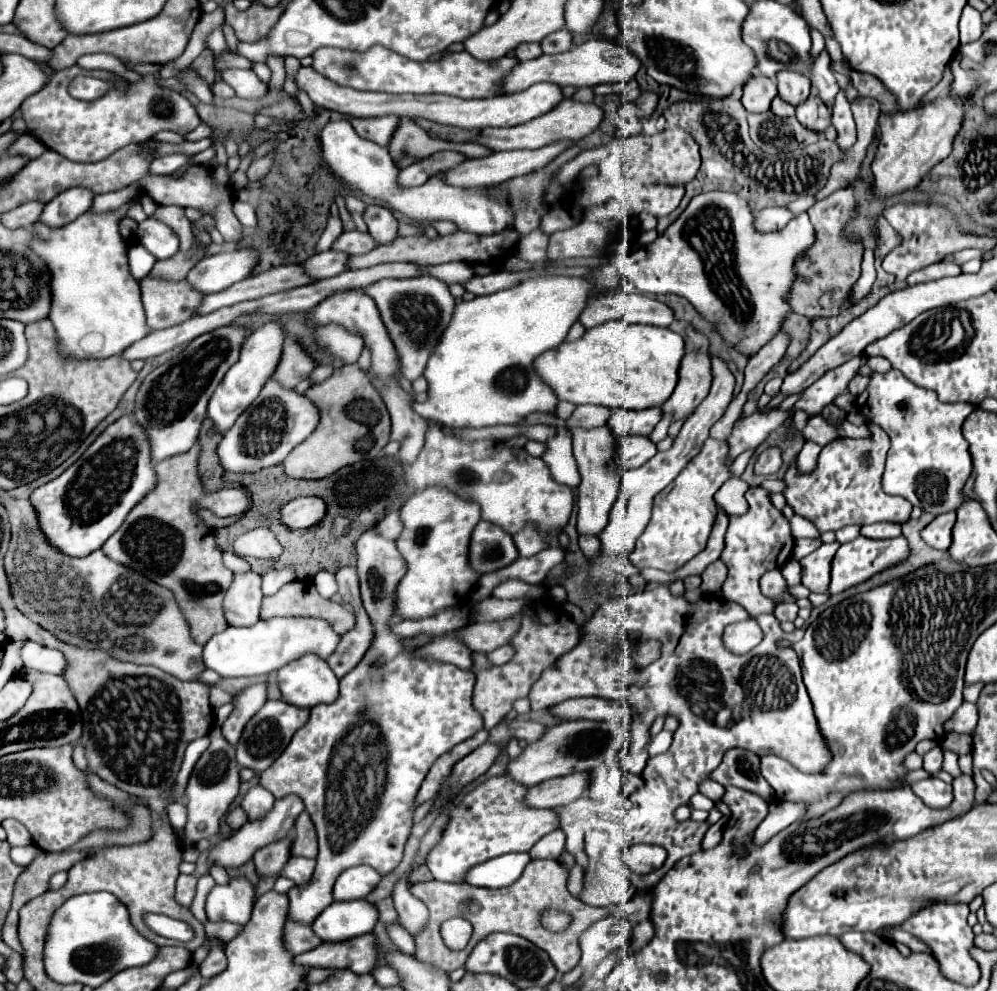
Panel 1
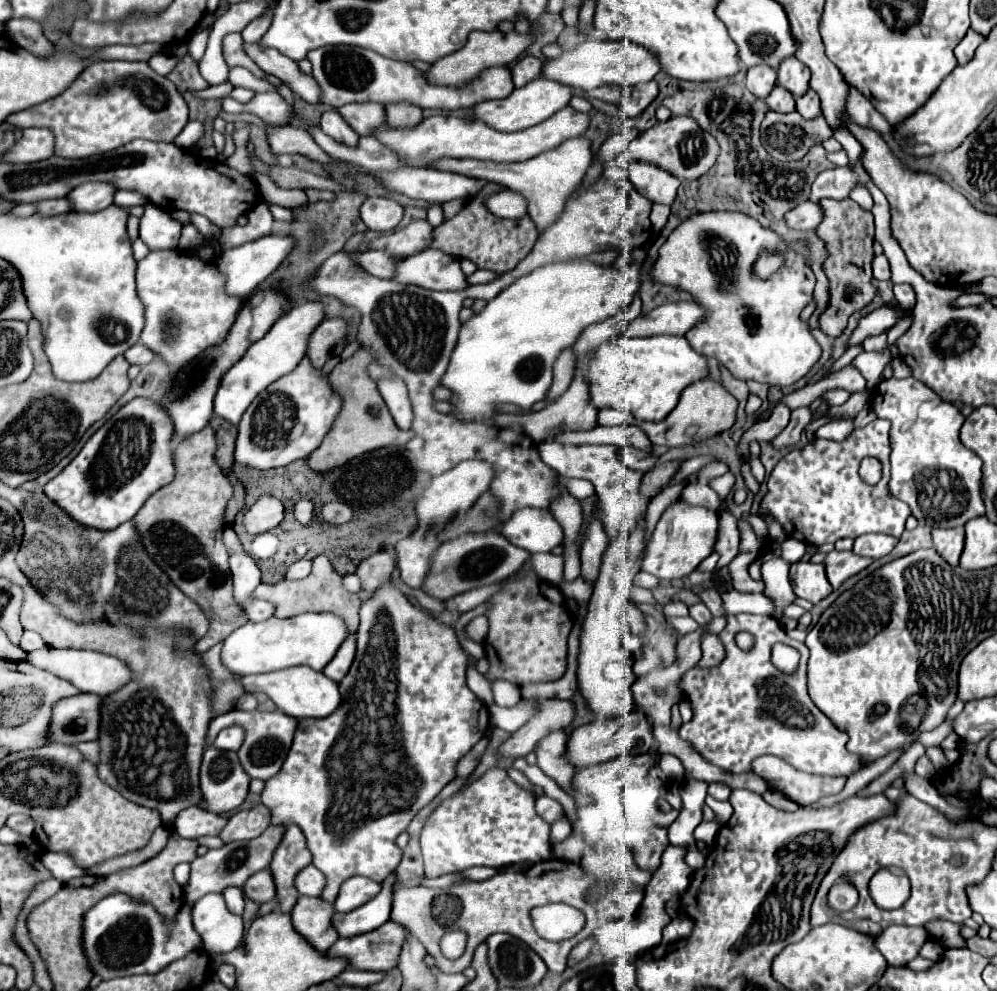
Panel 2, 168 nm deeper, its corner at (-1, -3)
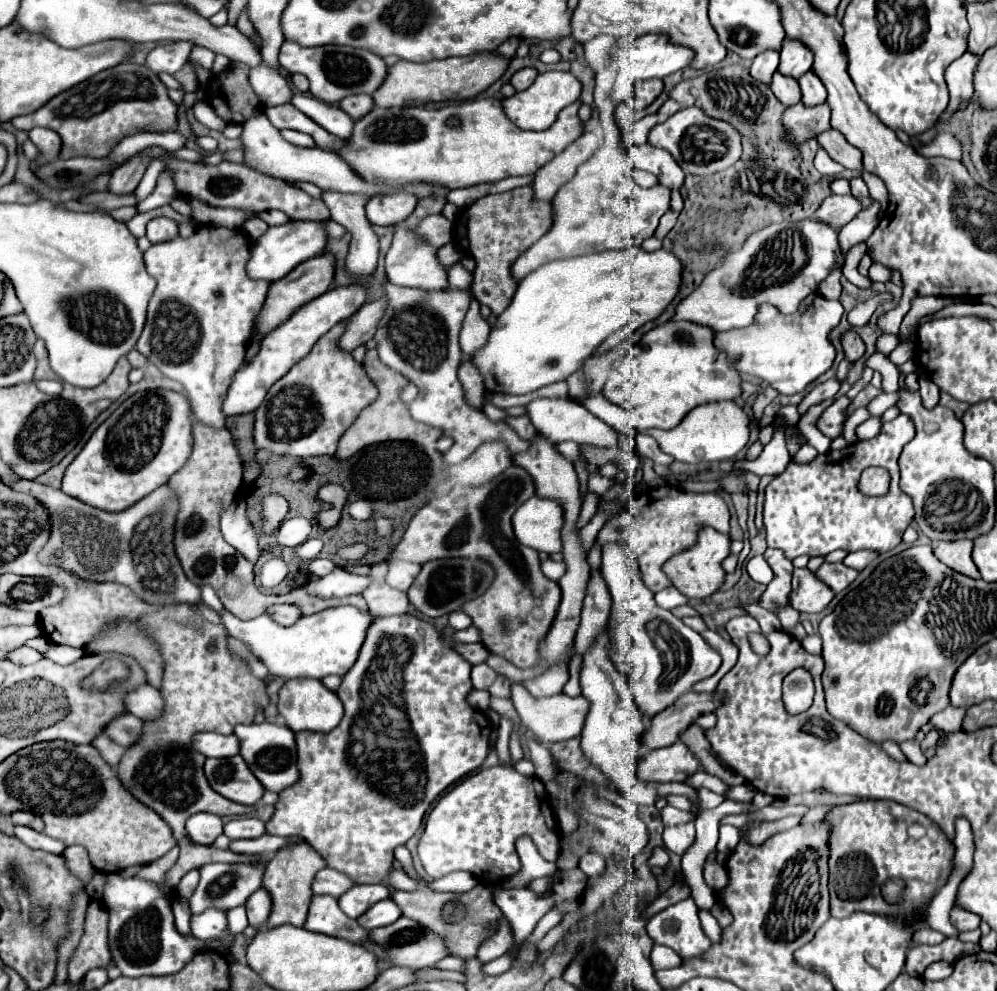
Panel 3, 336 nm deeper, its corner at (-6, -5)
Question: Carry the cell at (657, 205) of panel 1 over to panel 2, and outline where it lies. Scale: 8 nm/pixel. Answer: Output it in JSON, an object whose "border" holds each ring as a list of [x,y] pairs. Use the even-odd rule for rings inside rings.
{"border":[[[629,160],[629,178],[635,184],[635,188],[645,196],[651,198],[651,202],[659,204],[671,204],[677,196],[679,180],[663,170],[657,164],[643,162],[643,160]]]}

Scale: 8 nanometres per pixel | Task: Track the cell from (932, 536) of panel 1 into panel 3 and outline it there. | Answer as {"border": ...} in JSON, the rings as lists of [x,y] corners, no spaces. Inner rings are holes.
{"border":[[[954,540],[954,542],[936,542],[934,544],[936,558],[944,562],[948,568],[962,572],[970,578],[980,578],[974,562],[972,562],[972,542],[970,540]]]}

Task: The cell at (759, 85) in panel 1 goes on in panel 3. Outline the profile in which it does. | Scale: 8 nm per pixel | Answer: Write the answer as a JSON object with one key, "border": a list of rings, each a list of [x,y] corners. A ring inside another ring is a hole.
{"border":[[[762,52],[760,56],[754,58],[752,66],[750,66],[750,76],[754,80],[760,80],[762,84],[770,84],[772,76],[778,68],[778,52]]]}

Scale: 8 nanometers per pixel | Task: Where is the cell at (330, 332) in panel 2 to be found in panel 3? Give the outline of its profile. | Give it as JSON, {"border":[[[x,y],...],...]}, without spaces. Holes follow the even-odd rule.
{"border":[[[378,298],[374,302],[364,304],[356,314],[352,314],[346,320],[346,330],[340,336],[338,346],[346,352],[352,352],[358,346],[362,346],[364,342],[368,342],[376,332],[376,326],[384,314],[384,308],[386,308],[384,298]]]}

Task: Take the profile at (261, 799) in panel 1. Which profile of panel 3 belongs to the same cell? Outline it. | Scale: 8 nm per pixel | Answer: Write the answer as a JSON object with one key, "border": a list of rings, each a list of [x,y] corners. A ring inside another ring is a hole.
{"border":[[[234,818],[224,826],[224,834],[230,840],[250,840],[250,838],[260,838],[266,832],[266,826],[260,818]]]}

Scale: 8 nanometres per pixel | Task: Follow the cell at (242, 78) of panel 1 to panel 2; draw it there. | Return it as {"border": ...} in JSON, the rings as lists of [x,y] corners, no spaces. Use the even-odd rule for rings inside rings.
{"border":[[[223,82],[219,86],[209,86],[205,90],[199,90],[199,92],[193,92],[197,98],[225,98],[229,96],[233,90],[233,86],[229,82]]]}

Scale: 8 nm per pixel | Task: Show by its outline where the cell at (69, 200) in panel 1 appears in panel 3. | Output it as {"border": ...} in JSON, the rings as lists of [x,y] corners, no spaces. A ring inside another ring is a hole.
{"border":[[[138,156],[136,158],[130,158],[124,166],[116,168],[110,176],[110,182],[108,182],[108,192],[112,194],[118,194],[118,196],[124,196],[124,194],[132,194],[138,186],[138,182],[142,180],[144,176],[144,170],[148,166],[148,160],[140,160]]]}

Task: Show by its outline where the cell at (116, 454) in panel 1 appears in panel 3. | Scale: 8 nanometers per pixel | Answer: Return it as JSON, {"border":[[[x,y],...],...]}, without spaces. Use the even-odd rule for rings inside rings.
{"border":[[[150,390],[124,400],[92,434],[82,452],[66,468],[60,490],[88,506],[122,512],[164,486],[192,452],[190,404],[176,392]]]}

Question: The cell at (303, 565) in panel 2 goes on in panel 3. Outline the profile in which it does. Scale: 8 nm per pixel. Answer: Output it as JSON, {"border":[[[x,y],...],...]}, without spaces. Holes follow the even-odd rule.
{"border":[[[320,558],[312,560],[310,566],[308,566],[310,574],[316,574],[316,576],[320,576],[320,578],[326,576],[326,574],[330,574],[334,568],[336,568],[336,564],[334,564],[332,560],[320,560]]]}

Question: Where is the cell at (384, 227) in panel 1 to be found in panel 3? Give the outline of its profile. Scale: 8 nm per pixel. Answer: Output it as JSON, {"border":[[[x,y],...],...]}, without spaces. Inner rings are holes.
{"border":[[[392,194],[392,196],[374,196],[366,204],[366,216],[372,224],[378,226],[396,226],[404,222],[416,206],[416,198],[410,194]]]}

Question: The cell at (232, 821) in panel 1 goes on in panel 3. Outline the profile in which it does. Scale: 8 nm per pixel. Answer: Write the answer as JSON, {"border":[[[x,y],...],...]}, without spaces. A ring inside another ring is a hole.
{"border":[[[194,814],[186,820],[188,838],[196,844],[212,844],[222,834],[224,822],[216,814]]]}

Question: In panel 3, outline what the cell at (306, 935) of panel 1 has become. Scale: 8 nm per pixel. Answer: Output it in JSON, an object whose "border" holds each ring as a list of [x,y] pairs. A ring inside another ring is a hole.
{"border":[[[312,896],[308,918],[304,924],[306,930],[310,932],[320,932],[326,936],[342,938],[346,942],[356,942],[356,944],[366,944],[370,952],[378,956],[380,968],[388,968],[390,964],[384,960],[386,954],[380,950],[380,946],[368,942],[368,932],[356,924],[356,920],[348,918],[340,906],[338,900],[332,896]]]}

